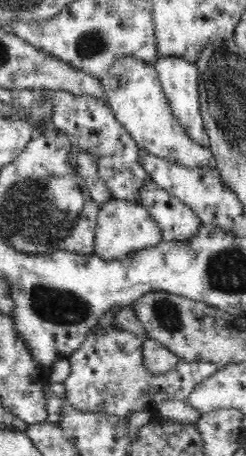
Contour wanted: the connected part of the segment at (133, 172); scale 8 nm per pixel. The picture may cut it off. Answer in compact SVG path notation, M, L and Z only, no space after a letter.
M66 90L54 91L53 101L50 122L67 133L73 147L95 155L99 175L105 180L112 197L137 203L141 190L145 188L145 184L151 184L152 179L141 166L142 151L125 127L116 119L108 101L92 96L75 96Z

